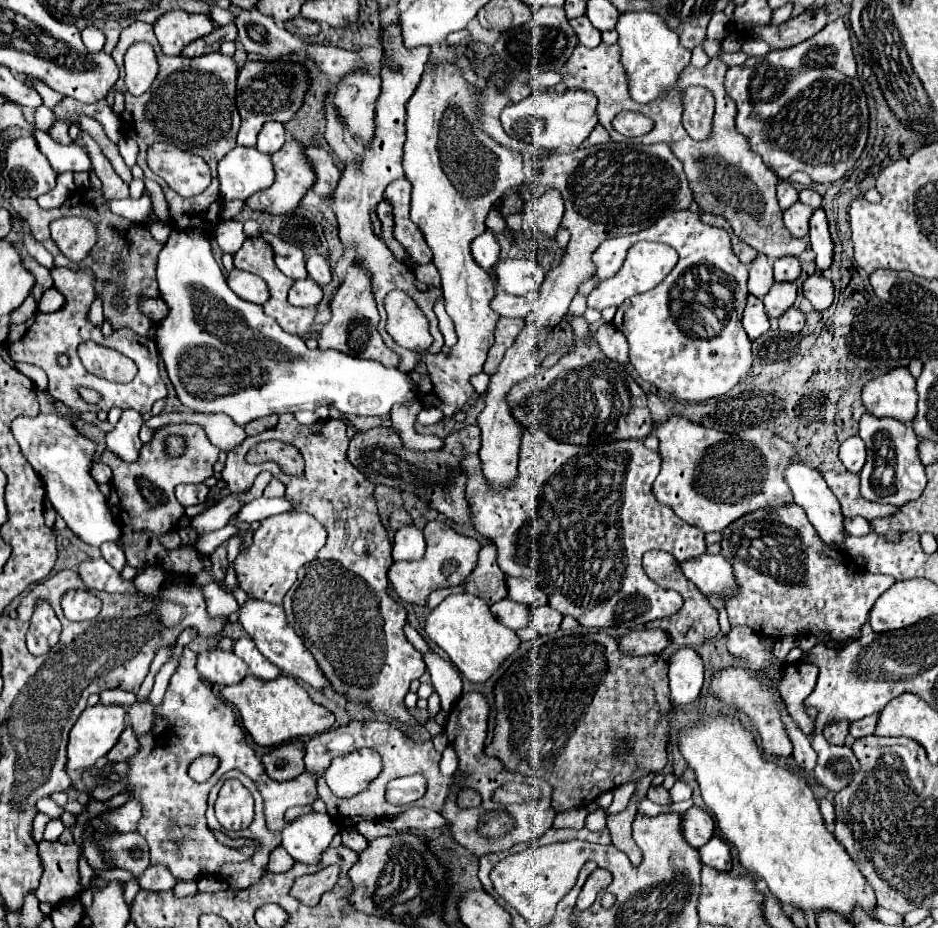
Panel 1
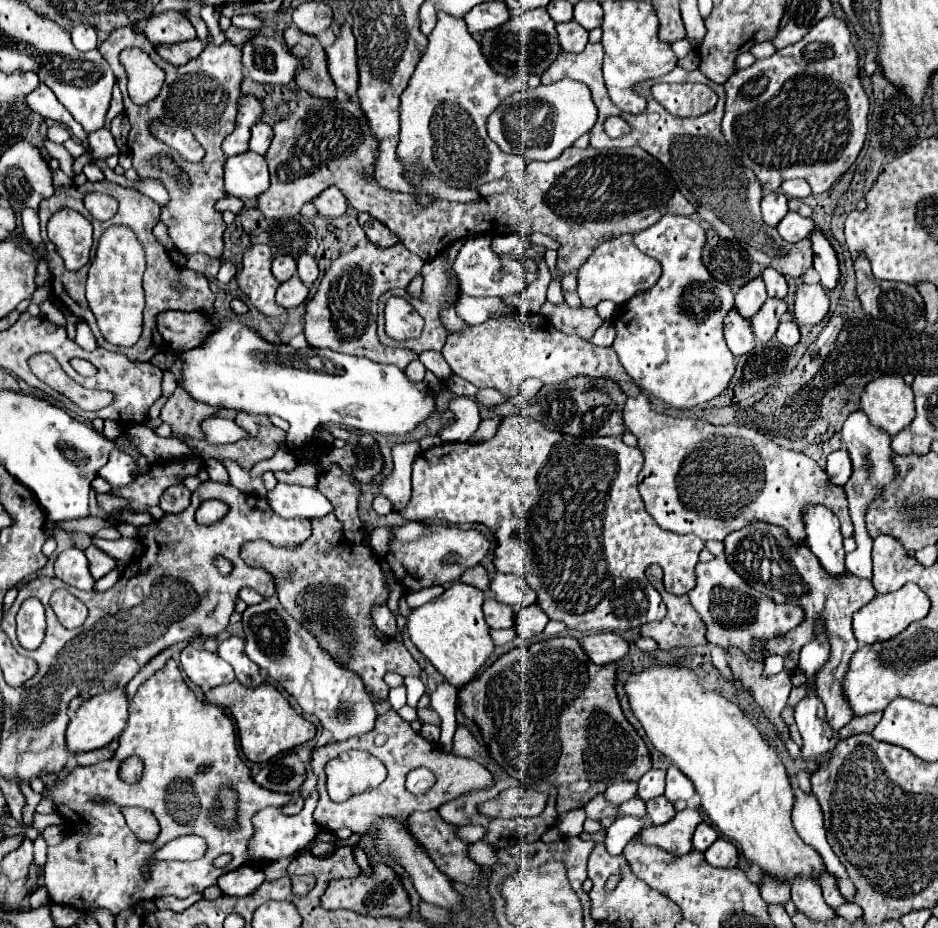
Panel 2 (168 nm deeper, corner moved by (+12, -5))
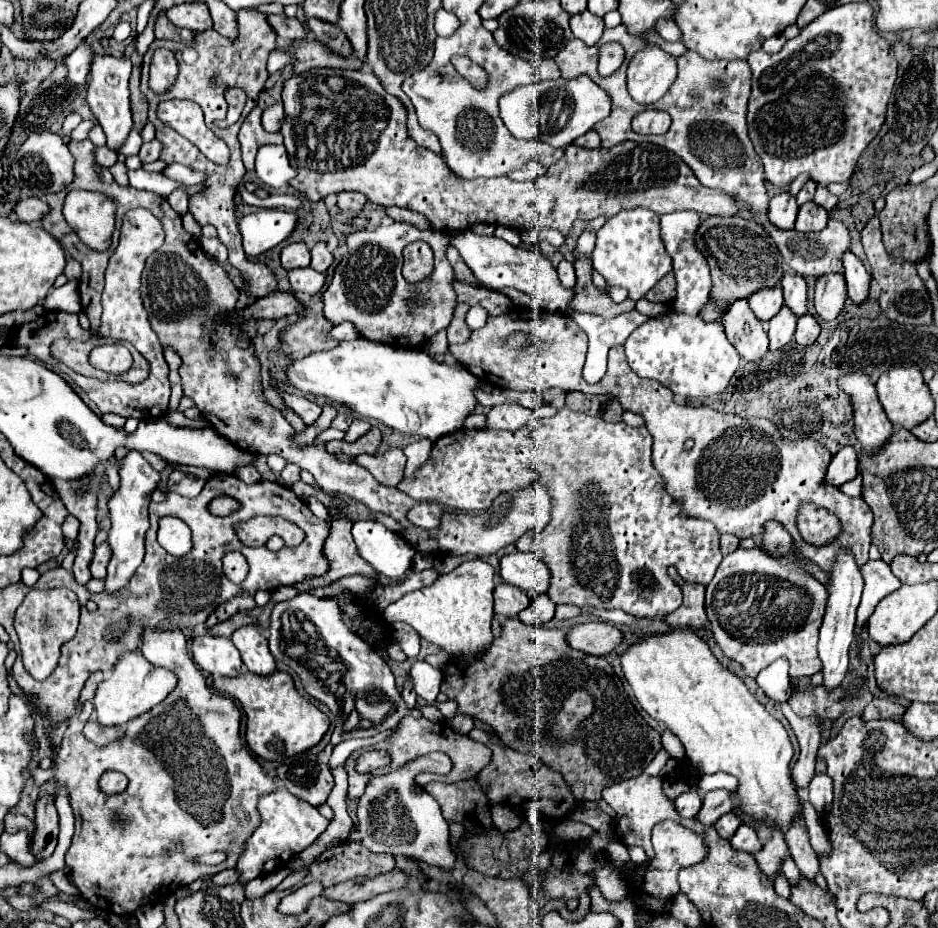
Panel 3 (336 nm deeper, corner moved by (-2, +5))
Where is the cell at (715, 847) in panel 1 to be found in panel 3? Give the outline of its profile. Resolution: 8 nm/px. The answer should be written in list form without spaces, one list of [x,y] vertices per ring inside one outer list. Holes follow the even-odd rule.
[[[742,824],[736,830],[736,834],[730,838],[730,846],[734,850],[742,850],[742,852],[748,852],[748,854],[756,854],[762,848],[762,844],[760,844],[754,828],[750,828],[746,824]]]

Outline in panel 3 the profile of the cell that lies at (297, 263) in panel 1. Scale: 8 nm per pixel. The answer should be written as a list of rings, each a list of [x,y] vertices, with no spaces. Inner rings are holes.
[[[304,242],[300,244],[288,244],[282,250],[282,268],[294,270],[294,268],[306,268],[310,266],[310,250]]]

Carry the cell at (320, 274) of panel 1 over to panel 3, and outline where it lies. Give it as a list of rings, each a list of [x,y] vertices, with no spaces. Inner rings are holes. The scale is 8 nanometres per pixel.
[[[318,242],[318,244],[314,244],[314,248],[310,250],[312,252],[312,268],[314,270],[318,270],[318,272],[326,272],[328,268],[330,268],[330,264],[332,264],[332,254],[328,252],[328,248],[326,248],[326,244],[324,242]]]

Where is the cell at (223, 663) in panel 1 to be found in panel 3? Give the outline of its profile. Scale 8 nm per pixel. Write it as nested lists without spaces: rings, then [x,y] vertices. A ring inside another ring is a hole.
[[[210,634],[194,638],[192,656],[204,672],[218,676],[238,676],[244,666],[240,652],[234,648],[230,638],[218,638]]]

